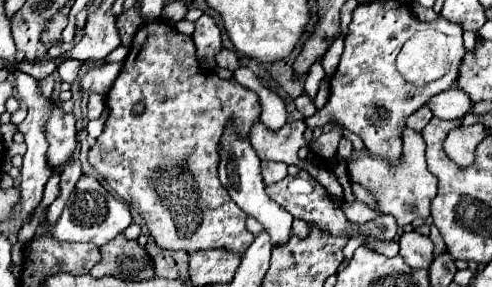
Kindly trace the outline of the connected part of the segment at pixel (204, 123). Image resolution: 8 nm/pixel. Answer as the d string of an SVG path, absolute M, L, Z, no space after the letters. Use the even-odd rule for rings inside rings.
M157 19L143 23L135 33L123 69L105 95L105 107L109 117L97 143L89 149L89 163L127 205L139 211L159 247L187 253L225 247L243 253L253 243L255 237L245 229L247 215L229 199L217 177L217 151L225 121L233 119L238 135L249 138L250 128L259 119L259 99L253 91L235 79L223 81L215 73L201 71L197 67L193 39L179 33L165 19ZM137 103L145 105L143 113L133 113Z

